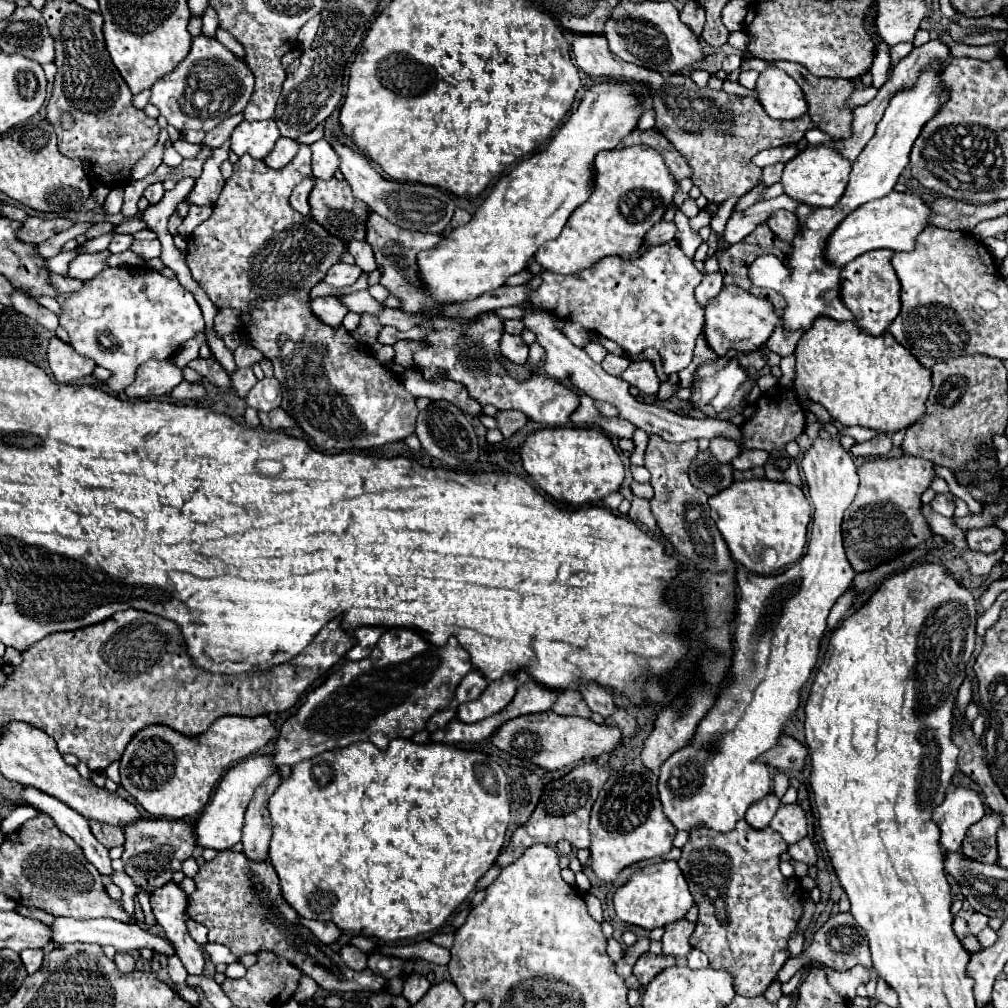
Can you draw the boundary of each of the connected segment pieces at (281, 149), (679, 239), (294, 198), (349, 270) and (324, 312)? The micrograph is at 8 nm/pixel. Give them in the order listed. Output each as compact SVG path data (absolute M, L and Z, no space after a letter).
M280 137L278 143L276 143L276 147L274 147L274 151L264 159L264 163L270 169L282 169L284 165L288 165L296 157L298 149L300 147L298 147L296 141L286 139L286 137Z
M676 211L676 217L674 217L674 223L676 223L676 243L680 245L680 249L688 255L688 257L694 257L696 249L700 247L702 239L698 233L694 233L690 229L690 223L688 223L688 217L682 215L682 211Z
M306 177L300 185L294 187L292 195L290 195L290 205L294 211L298 211L300 215L310 215L310 207L308 207L308 193L310 187L314 183L314 177Z
M336 263L330 267L326 273L324 281L334 285L334 287L346 287L356 283L356 279L362 275L362 269L358 265L346 265L346 263Z
M318 297L312 301L312 311L330 327L338 327L346 317L348 309L338 301L338 297Z

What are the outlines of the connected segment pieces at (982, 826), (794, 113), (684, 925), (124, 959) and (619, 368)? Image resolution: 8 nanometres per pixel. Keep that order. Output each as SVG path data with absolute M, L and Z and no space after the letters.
M990 813L982 817L970 831L966 833L966 839L962 843L964 857L980 863L996 863L998 851L996 851L996 831L1002 825L998 815Z
M764 69L754 91L758 93L758 103L772 119L798 119L806 113L802 89L782 69Z
M682 919L682 923L672 923L670 927L666 927L662 937L662 953L674 957L686 957L692 951L688 943L692 931L694 931L694 923L686 919Z
M116 953L114 962L120 971L132 971L132 969L135 969L135 960L128 953Z
M606 355L604 357L604 361L602 361L602 369L606 371L606 373L610 373L610 375L620 375L626 367L630 365L630 361L626 359L626 357L620 357L620 355Z

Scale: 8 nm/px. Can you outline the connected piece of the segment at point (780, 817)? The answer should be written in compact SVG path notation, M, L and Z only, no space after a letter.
M782 805L770 827L778 831L786 843L798 843L806 837L806 815L798 805Z

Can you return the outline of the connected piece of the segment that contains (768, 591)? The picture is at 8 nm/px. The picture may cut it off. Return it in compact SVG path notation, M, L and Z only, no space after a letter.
M818 437L804 453L802 469L814 505L806 555L776 577L752 575L736 563L740 603L732 681L698 725L694 741L670 755L660 767L658 795L666 817L678 831L690 833L696 827L732 831L744 819L746 809L770 793L768 767L756 757L778 741L784 721L794 715L800 687L816 665L828 613L856 575L846 559L840 529L842 515L858 489L858 473L850 453L840 447L838 439Z

